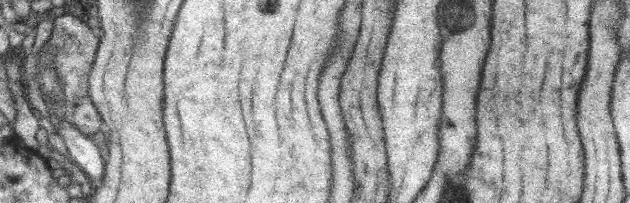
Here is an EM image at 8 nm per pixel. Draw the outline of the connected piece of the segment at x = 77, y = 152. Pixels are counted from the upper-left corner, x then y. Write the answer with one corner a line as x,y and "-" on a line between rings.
57,117
60,130
56,133
62,138
67,148
67,158
84,172
93,185
100,183
105,169
105,154
98,151
96,144
82,134
75,126

